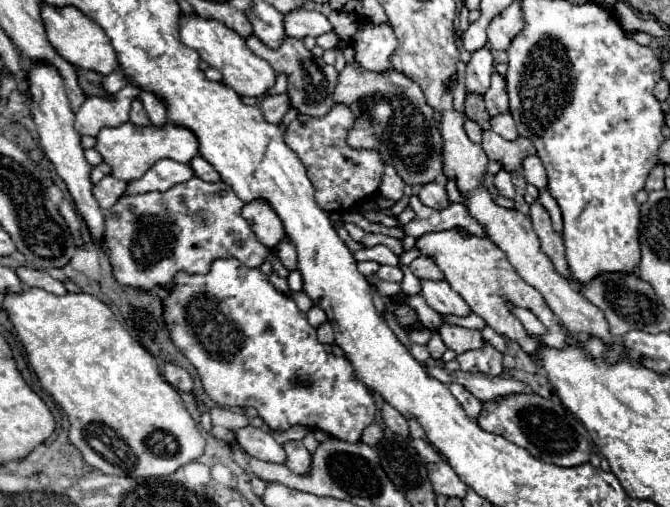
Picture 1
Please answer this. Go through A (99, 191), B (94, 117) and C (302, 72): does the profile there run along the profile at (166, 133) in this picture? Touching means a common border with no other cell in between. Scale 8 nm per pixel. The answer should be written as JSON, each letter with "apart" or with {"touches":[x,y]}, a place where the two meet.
{"A":{"touches":[118,179]},"B":{"touches":[111,126]},"C":"apart"}

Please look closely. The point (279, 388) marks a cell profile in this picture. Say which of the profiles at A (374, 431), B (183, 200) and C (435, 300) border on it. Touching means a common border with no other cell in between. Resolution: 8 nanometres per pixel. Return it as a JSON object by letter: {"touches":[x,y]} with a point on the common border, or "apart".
{"A":{"touches":[363,429]},"B":{"touches":[210,268]},"C":"apart"}

